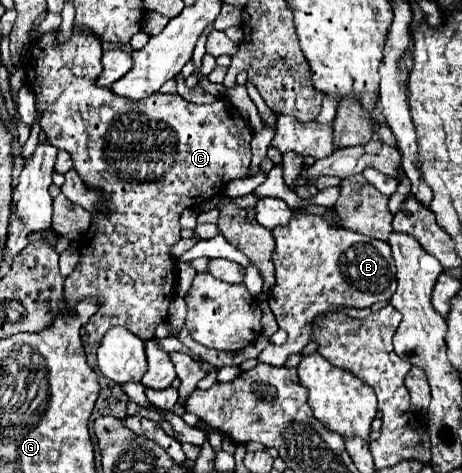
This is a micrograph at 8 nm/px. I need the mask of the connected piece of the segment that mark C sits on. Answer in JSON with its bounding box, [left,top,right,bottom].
[25,29,251,369]

